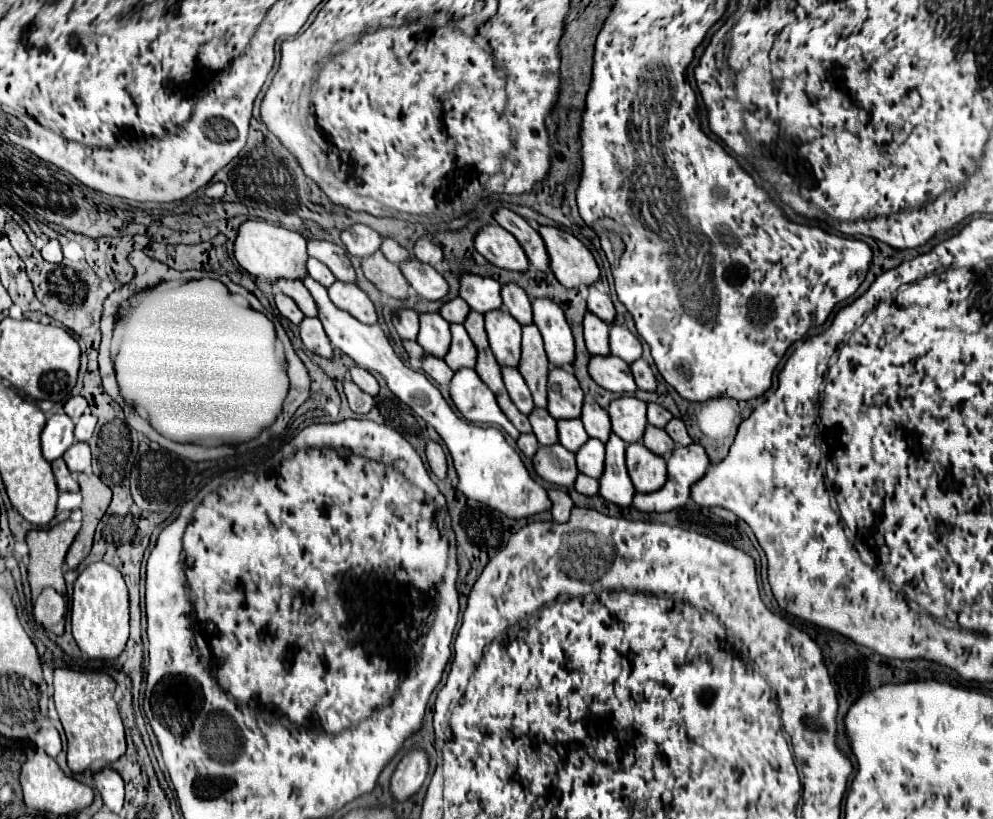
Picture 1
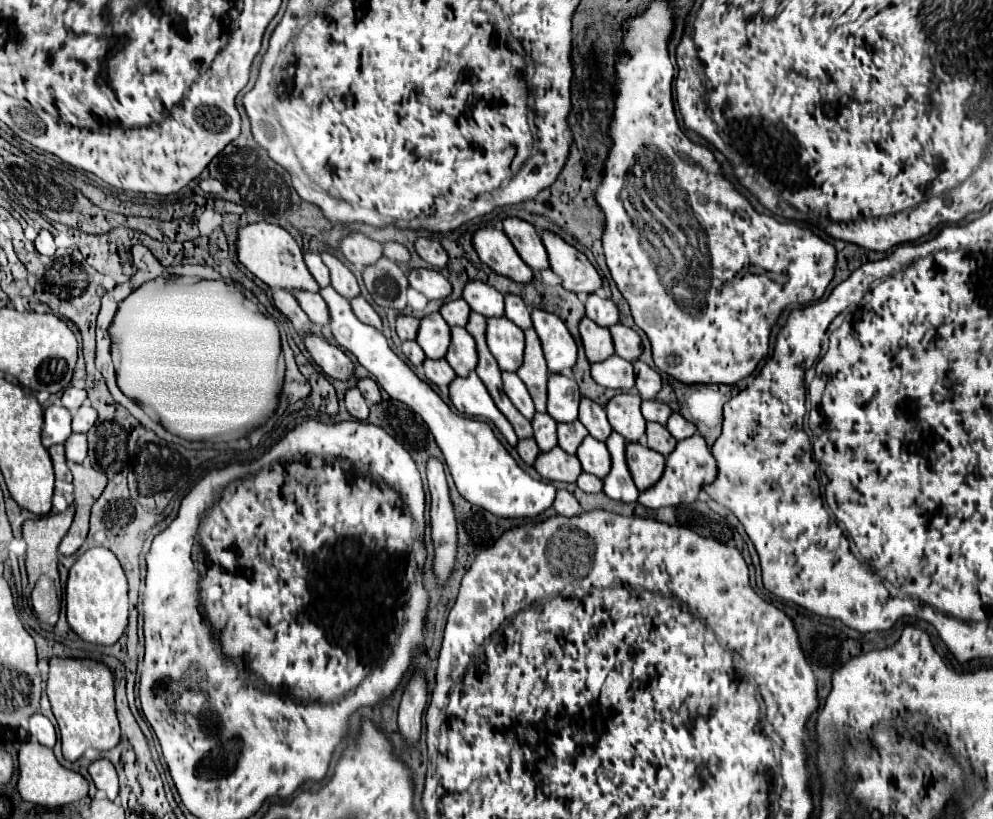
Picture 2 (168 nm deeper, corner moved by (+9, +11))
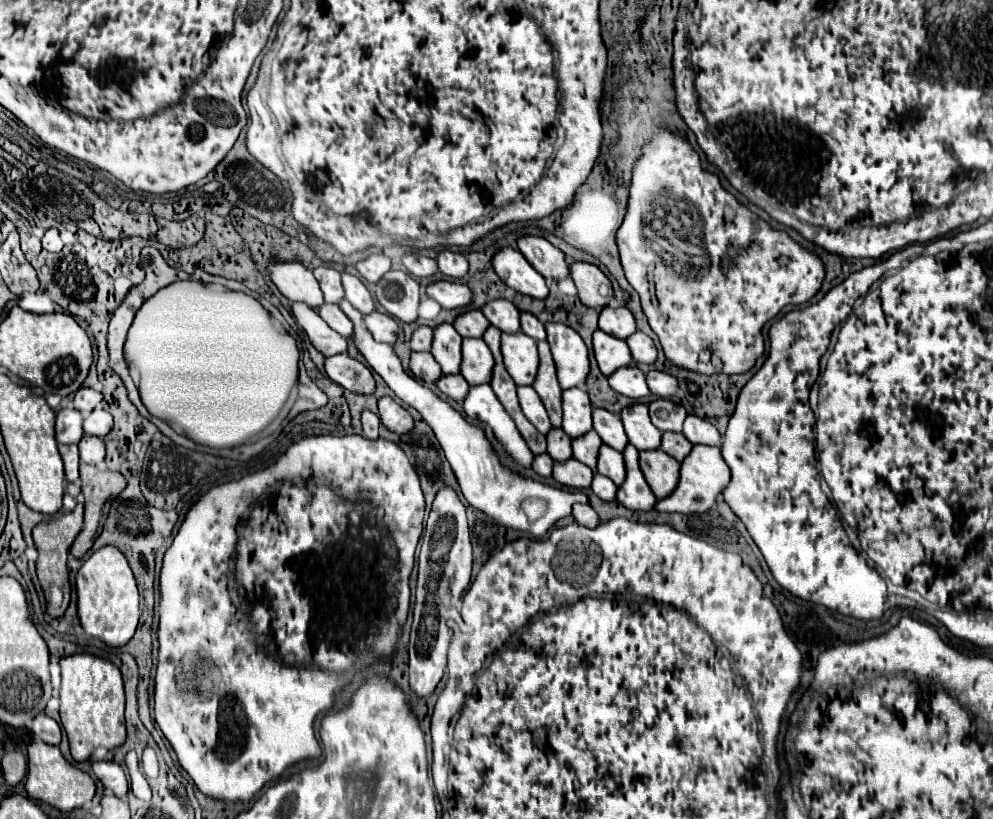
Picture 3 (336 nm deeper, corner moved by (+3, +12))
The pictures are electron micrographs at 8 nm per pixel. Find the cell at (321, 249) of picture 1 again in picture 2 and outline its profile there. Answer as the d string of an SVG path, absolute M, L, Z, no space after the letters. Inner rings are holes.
M320 251L320 257L322 257L322 261L326 263L326 267L330 269L332 287L334 287L340 295L344 295L346 299L360 295L360 289L358 289L358 283L356 283L354 273L352 273L338 257L334 257L334 255L328 253L328 251Z

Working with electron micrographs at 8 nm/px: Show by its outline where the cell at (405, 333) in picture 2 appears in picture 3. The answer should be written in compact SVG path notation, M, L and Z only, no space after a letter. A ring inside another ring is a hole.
M428 326L416 328L416 332L412 334L412 340L410 340L410 348L414 352L428 352L432 348L432 328L428 328Z

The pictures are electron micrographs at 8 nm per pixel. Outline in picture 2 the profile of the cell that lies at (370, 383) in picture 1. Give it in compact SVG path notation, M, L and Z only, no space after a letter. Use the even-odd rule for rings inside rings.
M370 377L358 379L358 389L360 389L360 393L366 397L366 401L370 401L370 403L380 403L380 389L378 389L378 385L376 385L374 379L370 379Z

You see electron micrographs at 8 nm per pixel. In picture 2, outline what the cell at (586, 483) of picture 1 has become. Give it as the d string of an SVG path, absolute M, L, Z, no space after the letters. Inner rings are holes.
M586 471L578 475L576 485L578 485L582 491L586 491L586 493L600 493L600 491L602 491L602 481L600 481L598 477L586 473Z

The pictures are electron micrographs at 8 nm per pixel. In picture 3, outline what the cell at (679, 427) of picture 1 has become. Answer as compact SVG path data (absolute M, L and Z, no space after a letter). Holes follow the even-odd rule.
M690 414L684 422L682 434L692 442L692 444L708 444L708 446L718 446L720 448L720 432L716 426L712 426L708 420L698 418Z

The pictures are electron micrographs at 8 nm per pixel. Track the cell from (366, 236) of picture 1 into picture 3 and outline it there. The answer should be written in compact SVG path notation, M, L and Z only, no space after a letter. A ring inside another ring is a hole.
M374 254L374 256L366 258L364 262L358 262L356 264L356 270L370 284L376 284L390 270L390 260L386 256L382 256L382 254Z

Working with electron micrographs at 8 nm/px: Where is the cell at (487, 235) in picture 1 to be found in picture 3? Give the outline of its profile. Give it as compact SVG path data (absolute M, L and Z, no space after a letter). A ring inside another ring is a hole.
M502 248L494 256L492 266L496 274L504 280L504 284L508 284L512 290L538 300L544 300L548 296L548 286L544 278L528 264L528 260L524 260L518 250Z

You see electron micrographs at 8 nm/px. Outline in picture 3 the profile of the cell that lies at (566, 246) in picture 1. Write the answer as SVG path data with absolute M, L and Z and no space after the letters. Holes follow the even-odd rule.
M574 262L570 266L570 276L578 288L578 298L588 308L602 310L614 298L614 290L606 274L588 262Z

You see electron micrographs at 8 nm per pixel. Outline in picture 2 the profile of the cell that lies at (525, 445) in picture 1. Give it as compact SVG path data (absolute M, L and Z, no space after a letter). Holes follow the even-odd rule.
M528 437L526 441L520 439L518 445L516 445L516 451L518 451L518 455L522 457L522 461L528 463L528 465L532 465L534 459L536 459L536 455L540 453L540 451L538 451L538 445L536 445L536 441L534 441L534 437Z

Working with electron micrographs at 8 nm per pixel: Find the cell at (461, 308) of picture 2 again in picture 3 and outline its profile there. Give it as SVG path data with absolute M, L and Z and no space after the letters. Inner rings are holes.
M468 310L460 314L454 322L454 328L462 338L482 338L488 326L490 324L480 310Z

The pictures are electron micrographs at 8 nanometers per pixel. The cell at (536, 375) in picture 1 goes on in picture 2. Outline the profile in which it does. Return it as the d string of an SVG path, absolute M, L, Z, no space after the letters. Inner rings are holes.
M526 329L526 349L524 349L524 363L518 369L518 377L528 387L532 401L536 405L536 411L546 411L546 379L548 379L548 367L542 355L542 347L538 341L538 335L534 329Z

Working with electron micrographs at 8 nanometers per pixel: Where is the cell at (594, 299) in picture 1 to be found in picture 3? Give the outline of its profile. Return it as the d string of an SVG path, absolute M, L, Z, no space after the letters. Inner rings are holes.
M606 306L600 312L600 330L604 330L606 334L612 334L616 338L626 340L628 336L632 336L636 332L636 320L632 316L632 312L624 306L620 308L610 308Z

